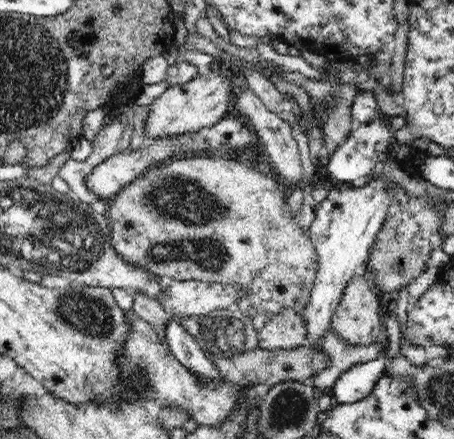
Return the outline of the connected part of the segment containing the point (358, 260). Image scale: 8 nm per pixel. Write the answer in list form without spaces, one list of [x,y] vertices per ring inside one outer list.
[[[384,180],[372,181],[359,188],[344,184],[330,190],[326,201],[317,207],[316,219],[310,228],[310,240],[317,253],[317,267],[311,297],[304,313],[310,341],[315,348],[320,349],[318,339],[329,327],[332,313],[340,303],[346,283],[357,271],[363,270],[376,231],[384,220],[389,202],[388,194],[380,189],[380,183],[384,183]]]

